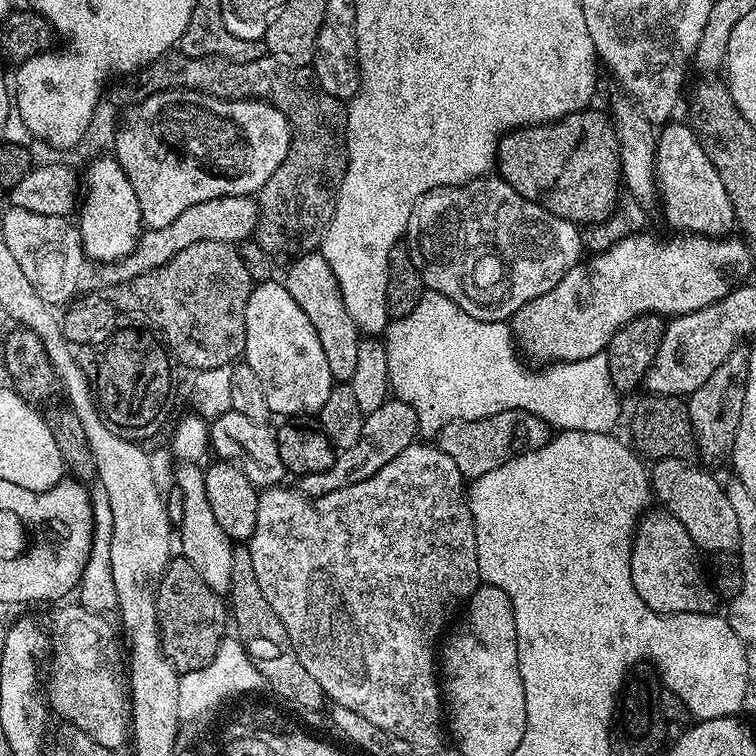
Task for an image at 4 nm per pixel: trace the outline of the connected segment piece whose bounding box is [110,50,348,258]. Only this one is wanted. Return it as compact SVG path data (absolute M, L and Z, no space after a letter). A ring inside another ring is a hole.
M178 50L166 52L145 68L119 77L111 85L110 96L112 92L113 102L125 109L142 102L147 96L178 88L205 92L223 100L264 100L287 118L292 141L282 166L278 166L278 170L274 170L260 187L260 217L254 239L273 258L295 258L317 251L332 220L342 178L348 169L343 148L345 105L326 94L307 67L285 64L271 54L258 58L258 62L230 62L217 56L190 58Z

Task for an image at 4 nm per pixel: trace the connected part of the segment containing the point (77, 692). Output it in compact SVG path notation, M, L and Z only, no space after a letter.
M76 602L68 603L57 607L52 628L50 624L54 660L56 656L52 692L50 688L51 711L55 715L57 712L61 721L86 730L98 746L123 749L123 744L130 740L132 706L130 688L122 675L122 652L116 649L117 629L114 624L112 629L107 615L88 612Z

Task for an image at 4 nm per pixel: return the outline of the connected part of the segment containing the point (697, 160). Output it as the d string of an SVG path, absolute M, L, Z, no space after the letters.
M687 123L668 124L660 128L656 141L656 186L659 199L664 199L664 216L673 224L673 229L694 236L723 237L736 224L736 215L730 206L730 198L726 194L726 186L722 186L722 178L718 178L718 170L714 170L714 162L706 158L706 150L698 142L696 133Z

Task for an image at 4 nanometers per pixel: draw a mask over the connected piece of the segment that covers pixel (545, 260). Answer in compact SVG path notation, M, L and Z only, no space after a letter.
M489 174L464 184L435 188L419 196L414 210L410 210L406 243L427 291L450 298L470 318L508 322L523 304L554 290L564 275L580 263L581 233L577 225L558 218L541 204L522 198L499 175Z

